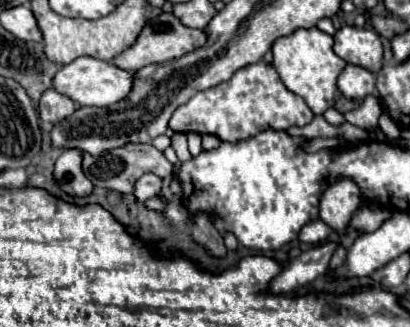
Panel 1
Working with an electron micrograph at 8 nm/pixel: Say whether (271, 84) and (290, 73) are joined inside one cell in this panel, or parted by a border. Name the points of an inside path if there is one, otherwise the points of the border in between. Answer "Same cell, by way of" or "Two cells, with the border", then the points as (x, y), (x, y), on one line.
Two cells, with the border (271, 62), (286, 88), (289, 88), (290, 92), (301, 96), (315, 115)

